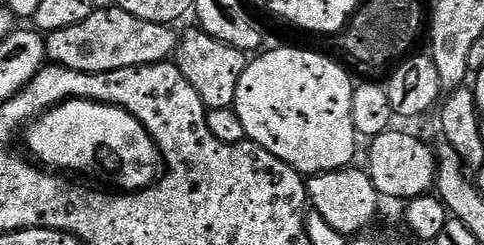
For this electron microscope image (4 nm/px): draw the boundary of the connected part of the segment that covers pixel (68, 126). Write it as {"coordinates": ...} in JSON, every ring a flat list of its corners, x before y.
{"coordinates":[[67,99,65,103,42,112,25,128,25,131,26,147,31,151,29,154,47,168,61,169,66,173,103,171,118,186,115,188,126,193,137,193,159,178,158,146,154,144,154,139,146,132,144,125,140,125,140,121,128,114,123,107,112,107,109,103,96,103,93,99]]}

